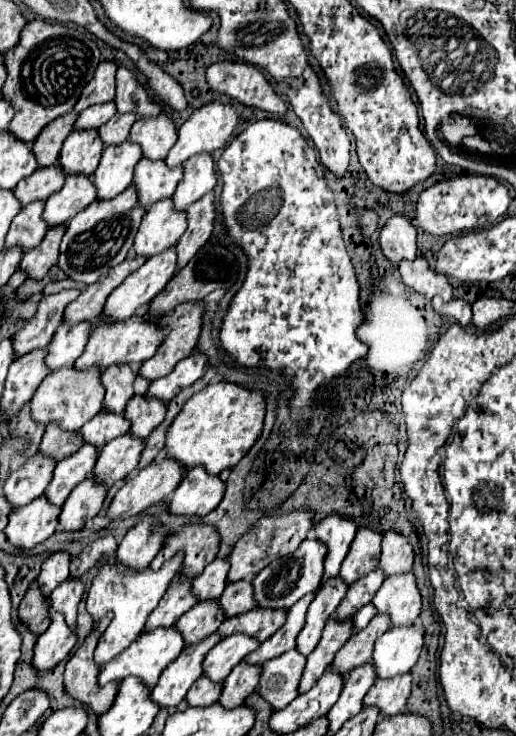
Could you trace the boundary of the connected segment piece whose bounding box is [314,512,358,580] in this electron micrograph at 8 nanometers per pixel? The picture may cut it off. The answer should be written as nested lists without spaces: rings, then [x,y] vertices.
[[[330,514],[328,518],[324,518],[322,522],[318,522],[314,526],[314,534],[316,538],[320,538],[322,542],[328,544],[328,556],[324,562],[324,580],[338,576],[340,572],[340,564],[344,560],[344,556],[350,550],[350,544],[356,536],[356,522],[352,516],[342,516],[342,514]]]

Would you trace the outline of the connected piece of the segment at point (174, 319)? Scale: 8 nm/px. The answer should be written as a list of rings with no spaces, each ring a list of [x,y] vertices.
[[[200,300],[200,302],[184,302],[176,306],[176,310],[170,316],[164,316],[160,324],[170,332],[164,338],[158,352],[140,366],[140,376],[148,380],[162,378],[170,374],[182,358],[188,358],[198,344],[204,312],[206,304]]]

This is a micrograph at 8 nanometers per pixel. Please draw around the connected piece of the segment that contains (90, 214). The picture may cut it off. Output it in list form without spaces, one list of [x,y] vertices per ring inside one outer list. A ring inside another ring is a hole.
[[[128,186],[128,190],[116,198],[94,200],[70,220],[68,230],[62,238],[58,266],[68,274],[68,278],[82,284],[94,284],[112,266],[120,264],[126,258],[140,220],[146,212],[148,210],[140,210],[140,206],[136,206],[136,190],[132,190],[132,186]]]

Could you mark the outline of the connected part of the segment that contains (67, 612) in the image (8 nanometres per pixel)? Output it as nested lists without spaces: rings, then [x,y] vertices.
[[[64,580],[52,594],[50,594],[50,600],[52,600],[52,608],[62,612],[66,616],[66,622],[68,626],[76,626],[76,608],[78,608],[78,602],[84,594],[84,584],[82,580]]]

